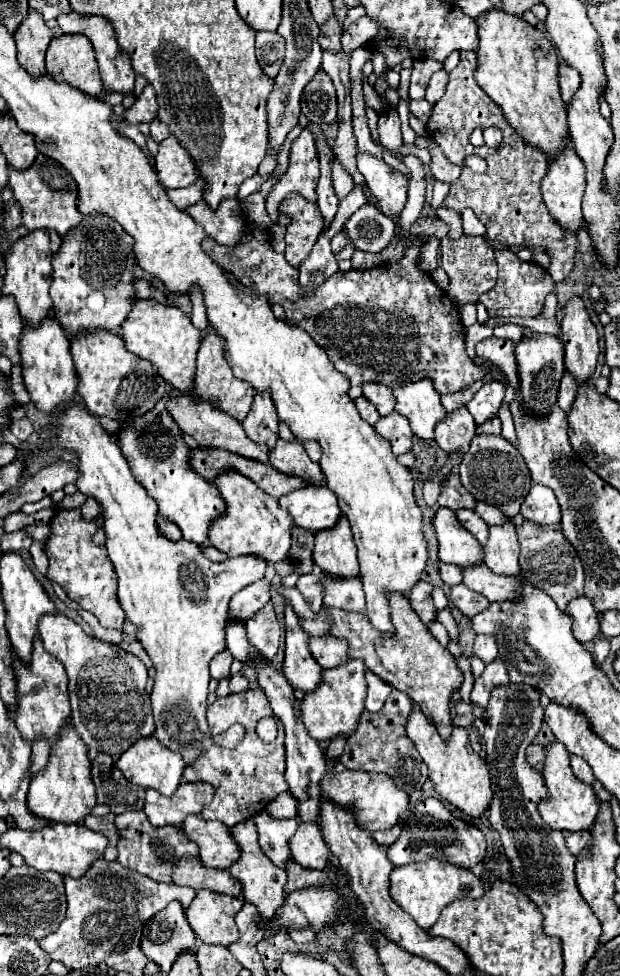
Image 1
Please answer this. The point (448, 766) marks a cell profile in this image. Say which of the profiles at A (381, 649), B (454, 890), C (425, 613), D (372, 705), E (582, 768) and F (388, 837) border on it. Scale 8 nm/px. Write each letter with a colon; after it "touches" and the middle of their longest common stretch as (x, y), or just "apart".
A: touches (432, 723)
B: apart
C: apart
D: apart
E: apart
F: apart

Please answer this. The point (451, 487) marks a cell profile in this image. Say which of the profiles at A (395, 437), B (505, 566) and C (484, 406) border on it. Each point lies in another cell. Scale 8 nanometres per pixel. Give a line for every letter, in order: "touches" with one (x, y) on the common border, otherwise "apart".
A: apart
B: apart
C: apart

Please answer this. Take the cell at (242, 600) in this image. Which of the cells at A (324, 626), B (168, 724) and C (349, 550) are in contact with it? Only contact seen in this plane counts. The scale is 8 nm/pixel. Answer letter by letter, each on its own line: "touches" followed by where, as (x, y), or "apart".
A: apart
B: touches (237, 592)
C: apart

